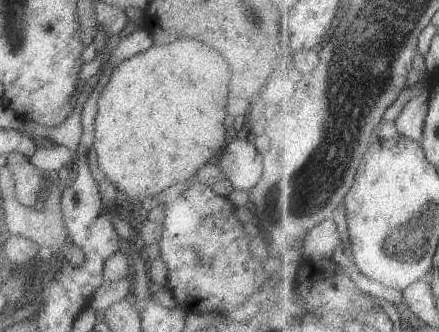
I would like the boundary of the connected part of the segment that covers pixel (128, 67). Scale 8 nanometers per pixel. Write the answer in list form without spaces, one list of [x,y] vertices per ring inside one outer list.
[[[180,38],[163,46],[157,46],[152,43],[146,51],[137,53],[118,63],[117,68],[112,72],[108,83],[97,99],[97,112],[94,117],[94,134],[91,147],[97,157],[97,166],[104,174],[104,177],[117,189],[121,197],[130,195],[135,200],[142,200],[144,197],[160,198],[165,195],[165,189],[171,185],[192,180],[200,167],[214,161],[215,157],[225,149],[228,134],[222,121],[227,116],[226,93],[228,93],[228,79],[230,79],[230,71],[228,71],[228,65],[224,63],[224,59],[220,59],[220,55],[216,51],[208,49],[204,43],[200,43],[200,40],[195,39]]]

